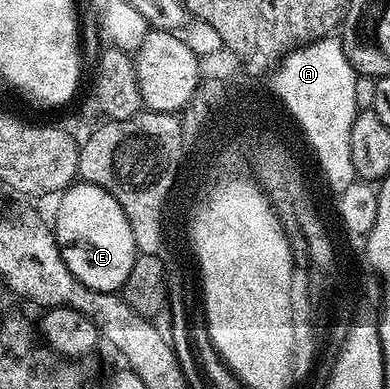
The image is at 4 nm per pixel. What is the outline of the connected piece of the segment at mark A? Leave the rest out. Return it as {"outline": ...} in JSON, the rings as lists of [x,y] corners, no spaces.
{"outline":[[[336,36],[321,37],[295,49],[290,49],[272,70],[273,93],[285,104],[285,109],[297,120],[299,128],[305,132],[317,161],[321,164],[321,173],[334,191],[346,189],[358,180],[355,163],[351,163],[351,123],[359,111],[355,103],[355,83],[359,76],[352,63],[347,59],[340,40]]]}

